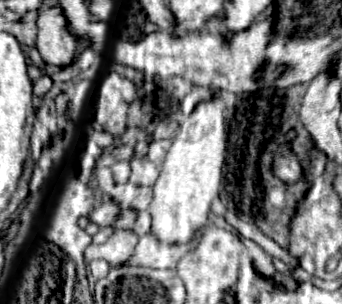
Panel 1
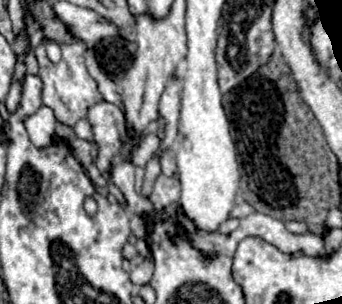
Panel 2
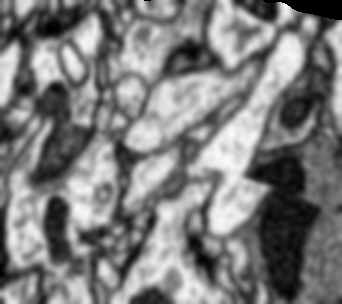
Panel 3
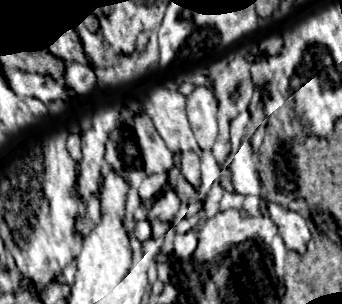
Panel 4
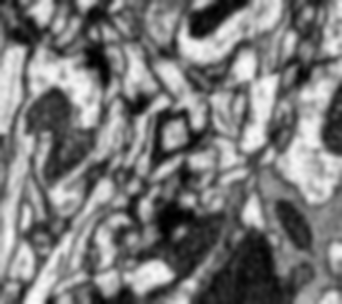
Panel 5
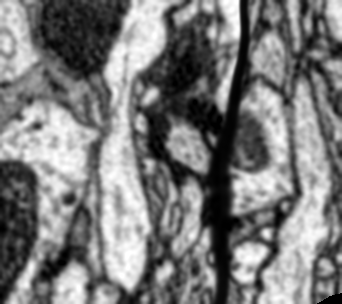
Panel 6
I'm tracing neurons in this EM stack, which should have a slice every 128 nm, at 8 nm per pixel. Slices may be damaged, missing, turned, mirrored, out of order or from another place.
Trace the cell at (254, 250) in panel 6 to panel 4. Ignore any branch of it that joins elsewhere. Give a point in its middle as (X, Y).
(80, 78)

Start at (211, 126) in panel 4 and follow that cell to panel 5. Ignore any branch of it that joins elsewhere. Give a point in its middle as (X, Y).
(238, 107)

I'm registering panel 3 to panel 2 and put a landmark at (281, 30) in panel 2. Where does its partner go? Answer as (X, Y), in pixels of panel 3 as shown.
(341, 122)

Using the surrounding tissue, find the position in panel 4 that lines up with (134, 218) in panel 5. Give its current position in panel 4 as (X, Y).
(118, 254)

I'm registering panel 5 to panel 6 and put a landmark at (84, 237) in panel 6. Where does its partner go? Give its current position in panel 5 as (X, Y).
(295, 78)

